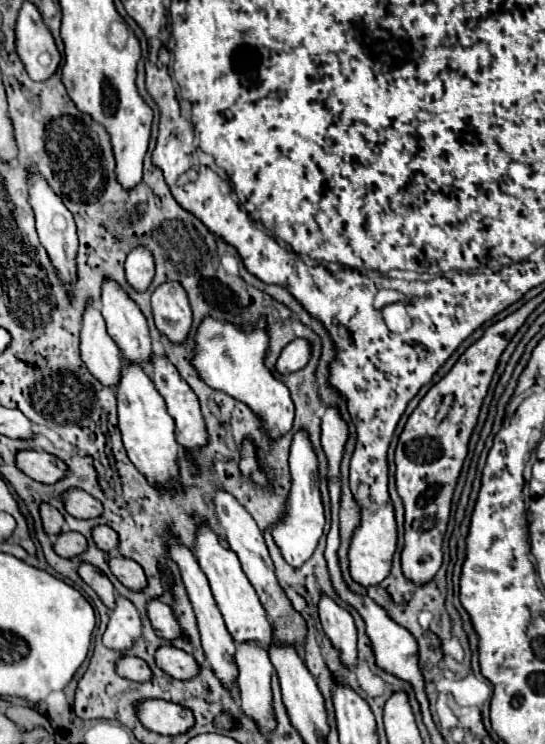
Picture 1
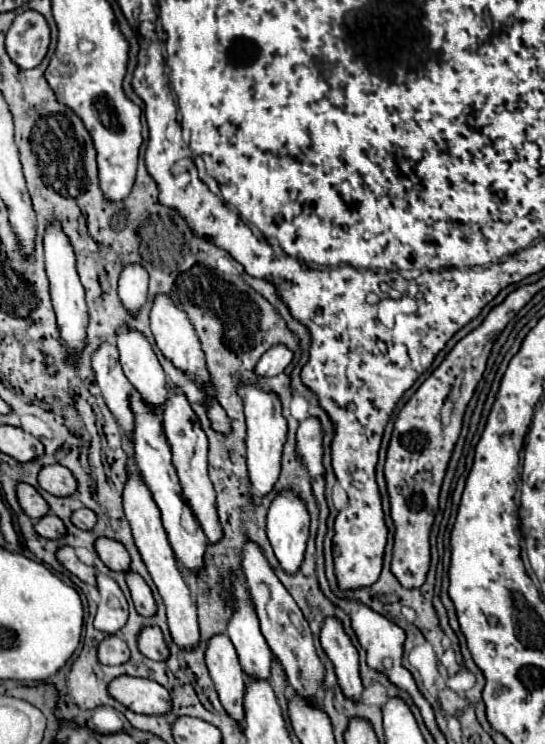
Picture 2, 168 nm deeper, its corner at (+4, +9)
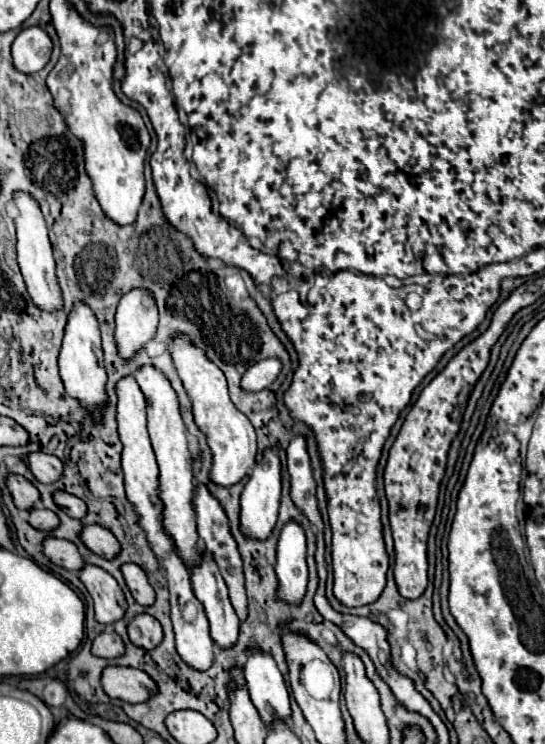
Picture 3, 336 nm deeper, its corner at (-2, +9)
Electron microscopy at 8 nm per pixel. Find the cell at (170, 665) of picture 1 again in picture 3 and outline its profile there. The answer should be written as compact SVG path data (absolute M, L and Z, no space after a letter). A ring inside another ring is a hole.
M147 613L137 615L137 617L129 623L127 631L129 631L129 639L131 639L137 647L147 649L147 651L155 649L155 647L159 645L159 641L163 641L161 623L159 623L155 617L147 615Z

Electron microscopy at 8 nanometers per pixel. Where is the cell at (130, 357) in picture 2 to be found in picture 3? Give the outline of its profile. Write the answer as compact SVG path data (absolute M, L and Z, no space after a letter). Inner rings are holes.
M143 365L137 369L135 379L147 399L147 419L149 419L149 437L153 451L157 455L157 465L159 465L159 495L163 501L163 525L165 531L175 539L177 551L181 559L193 567L199 561L199 535L197 535L197 525L195 525L195 511L191 505L193 499L193 475L191 475L191 455L187 449L187 435L185 435L185 423L179 415L179 401L177 393L173 391L171 383L159 369L153 365Z

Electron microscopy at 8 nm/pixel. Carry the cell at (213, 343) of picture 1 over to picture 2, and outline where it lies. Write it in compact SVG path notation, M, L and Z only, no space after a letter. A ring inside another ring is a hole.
M241 385L239 389L245 403L247 417L247 467L249 467L249 497L253 503L259 503L265 495L271 493L275 481L281 473L281 449L285 445L287 421L281 415L281 403L275 393L267 393L257 385Z

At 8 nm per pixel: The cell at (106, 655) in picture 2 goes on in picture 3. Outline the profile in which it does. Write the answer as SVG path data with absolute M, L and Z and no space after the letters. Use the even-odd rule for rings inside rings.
M105 631L105 633L95 637L91 653L97 657L103 657L103 659L115 659L115 657L121 657L125 653L125 645L117 633Z

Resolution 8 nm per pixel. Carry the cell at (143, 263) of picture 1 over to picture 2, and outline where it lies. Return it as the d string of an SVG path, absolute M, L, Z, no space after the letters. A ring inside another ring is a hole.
M127 265L119 279L119 299L121 305L137 315L147 301L147 273L141 265Z

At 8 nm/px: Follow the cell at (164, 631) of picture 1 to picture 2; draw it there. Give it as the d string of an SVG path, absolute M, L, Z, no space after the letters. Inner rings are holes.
M127 571L125 579L127 579L127 587L131 591L131 599L135 603L137 613L143 617L151 617L157 611L157 607L155 607L155 599L149 585L143 581L139 573L133 573L133 571Z

